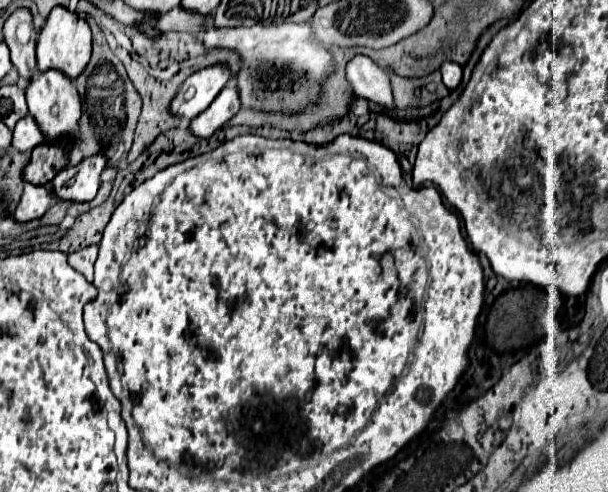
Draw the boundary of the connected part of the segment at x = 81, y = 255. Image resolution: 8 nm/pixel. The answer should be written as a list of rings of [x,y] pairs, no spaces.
[[[97,245],[81,249],[79,253],[69,255],[69,265],[79,271],[87,281],[93,281],[93,263],[97,259]]]

